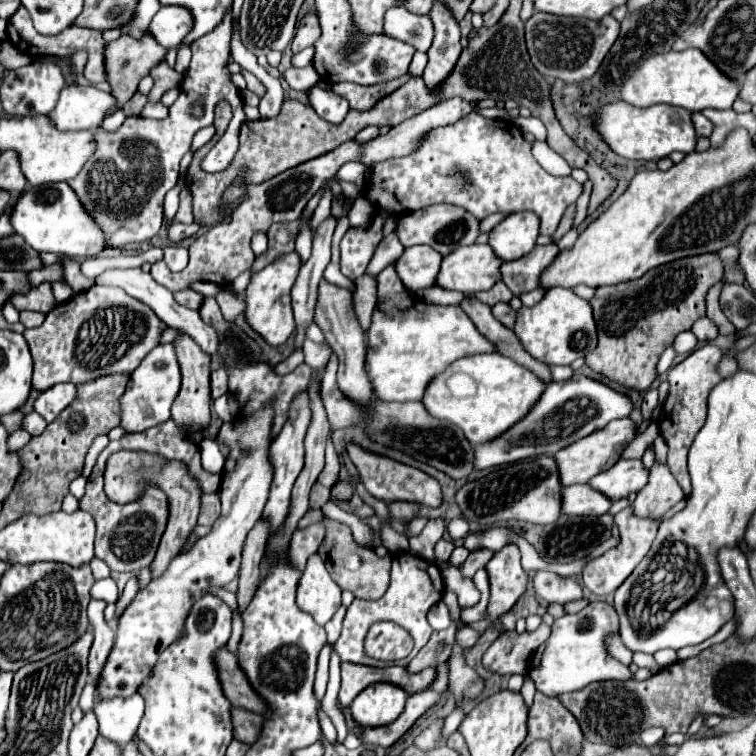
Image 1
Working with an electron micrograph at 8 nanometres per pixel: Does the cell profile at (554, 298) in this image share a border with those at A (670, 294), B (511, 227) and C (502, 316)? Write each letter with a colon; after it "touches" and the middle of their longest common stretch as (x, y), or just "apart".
A: touches (596, 327)
B: apart
C: touches (515, 320)

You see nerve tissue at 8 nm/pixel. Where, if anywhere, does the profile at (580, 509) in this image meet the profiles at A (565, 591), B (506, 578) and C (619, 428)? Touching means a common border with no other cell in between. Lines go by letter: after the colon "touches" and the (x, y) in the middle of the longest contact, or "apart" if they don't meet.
A: apart
B: apart
C: touches (576, 483)

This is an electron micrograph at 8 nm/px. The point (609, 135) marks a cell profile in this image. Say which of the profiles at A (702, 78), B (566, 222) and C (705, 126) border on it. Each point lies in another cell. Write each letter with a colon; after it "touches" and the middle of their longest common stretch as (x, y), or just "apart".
A: touches (655, 104)
B: apart
C: touches (693, 125)

